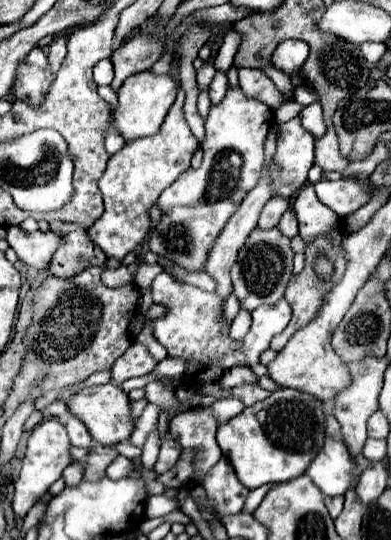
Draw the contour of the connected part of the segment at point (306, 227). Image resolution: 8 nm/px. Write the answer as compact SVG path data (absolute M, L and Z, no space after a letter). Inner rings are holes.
M306 184L296 200L294 200L294 212L298 216L298 224L300 224L300 236L304 238L304 242L314 240L314 236L326 234L332 238L332 244L338 246L342 240L342 232L340 232L340 216L336 212L332 212L326 204L322 204L314 192L314 184Z

